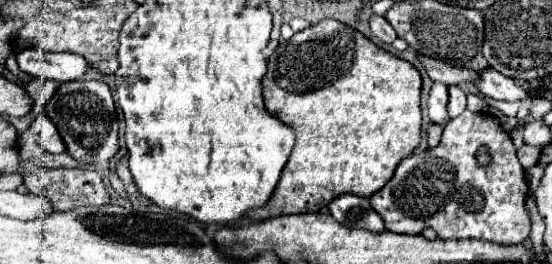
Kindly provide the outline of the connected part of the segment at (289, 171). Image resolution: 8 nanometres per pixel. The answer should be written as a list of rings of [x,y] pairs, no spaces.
[[[322,19],[316,25],[310,25],[308,29],[294,33],[292,39],[288,39],[286,45],[280,45],[268,59],[268,75],[262,81],[264,87],[264,101],[266,101],[266,109],[270,113],[276,113],[276,117],[280,117],[280,121],[284,121],[286,125],[296,129],[296,145],[292,149],[292,155],[282,171],[280,183],[274,191],[274,195],[270,197],[270,201],[260,207],[250,211],[248,215],[256,221],[262,219],[270,219],[270,217],[278,217],[278,215],[292,215],[292,213],[318,213],[322,207],[326,207],[336,195],[342,193],[354,193],[354,195],[362,195],[362,197],[370,197],[376,191],[380,191],[394,175],[398,163],[408,157],[422,139],[422,109],[420,109],[420,93],[422,93],[422,75],[418,73],[418,69],[414,65],[410,65],[408,61],[384,51],[382,47],[374,45],[370,39],[366,39],[360,31],[336,21],[336,19]]]

